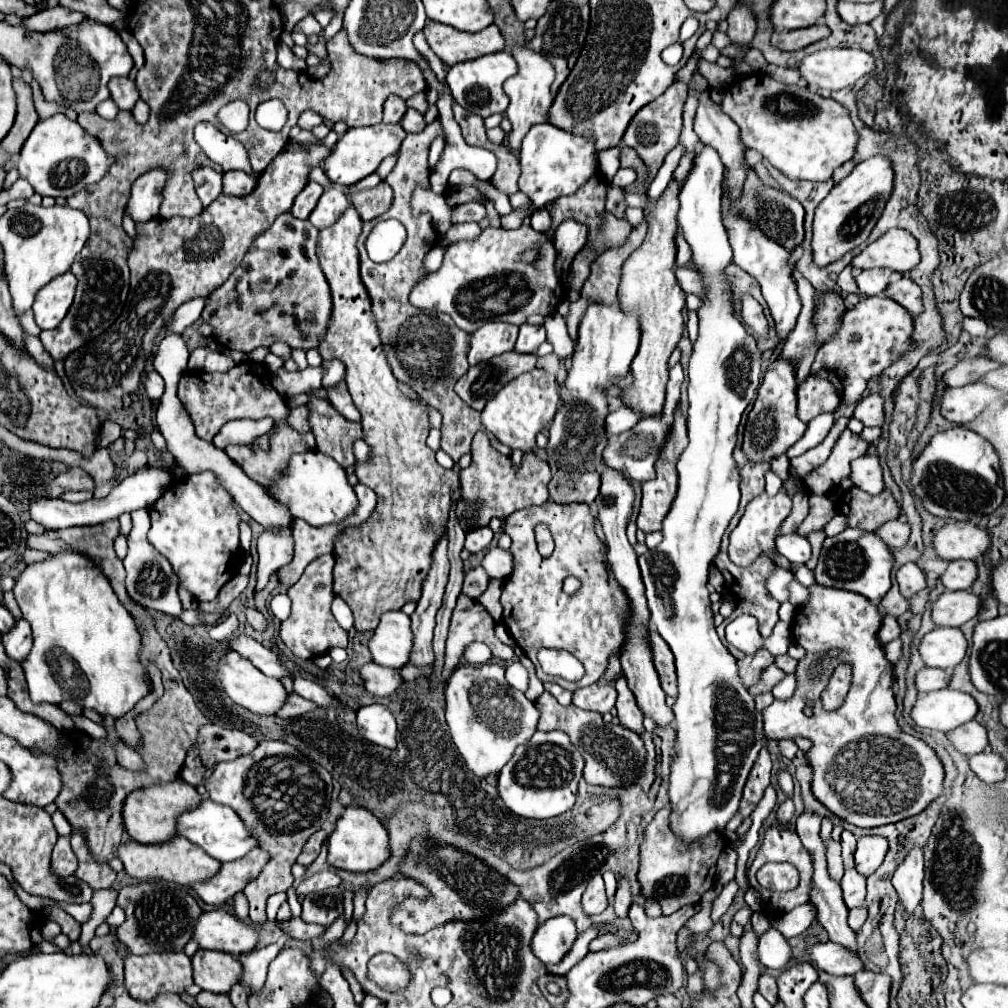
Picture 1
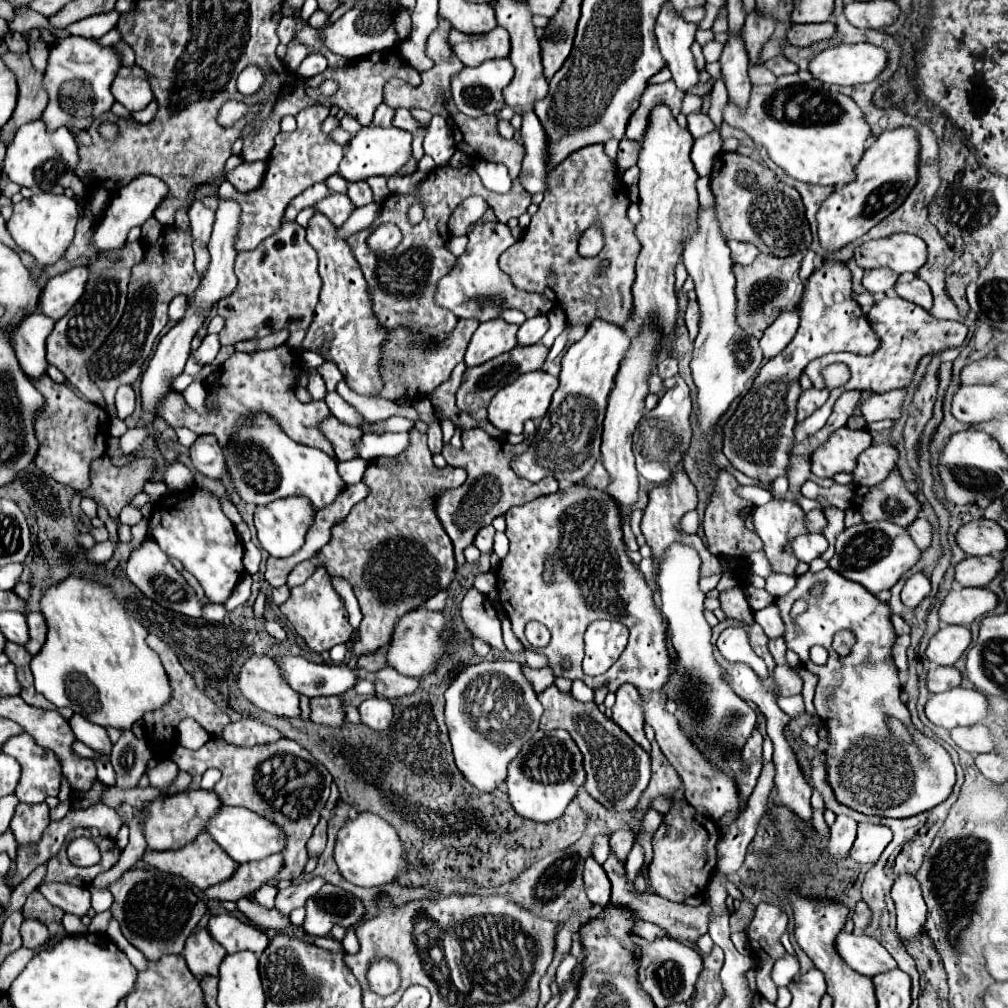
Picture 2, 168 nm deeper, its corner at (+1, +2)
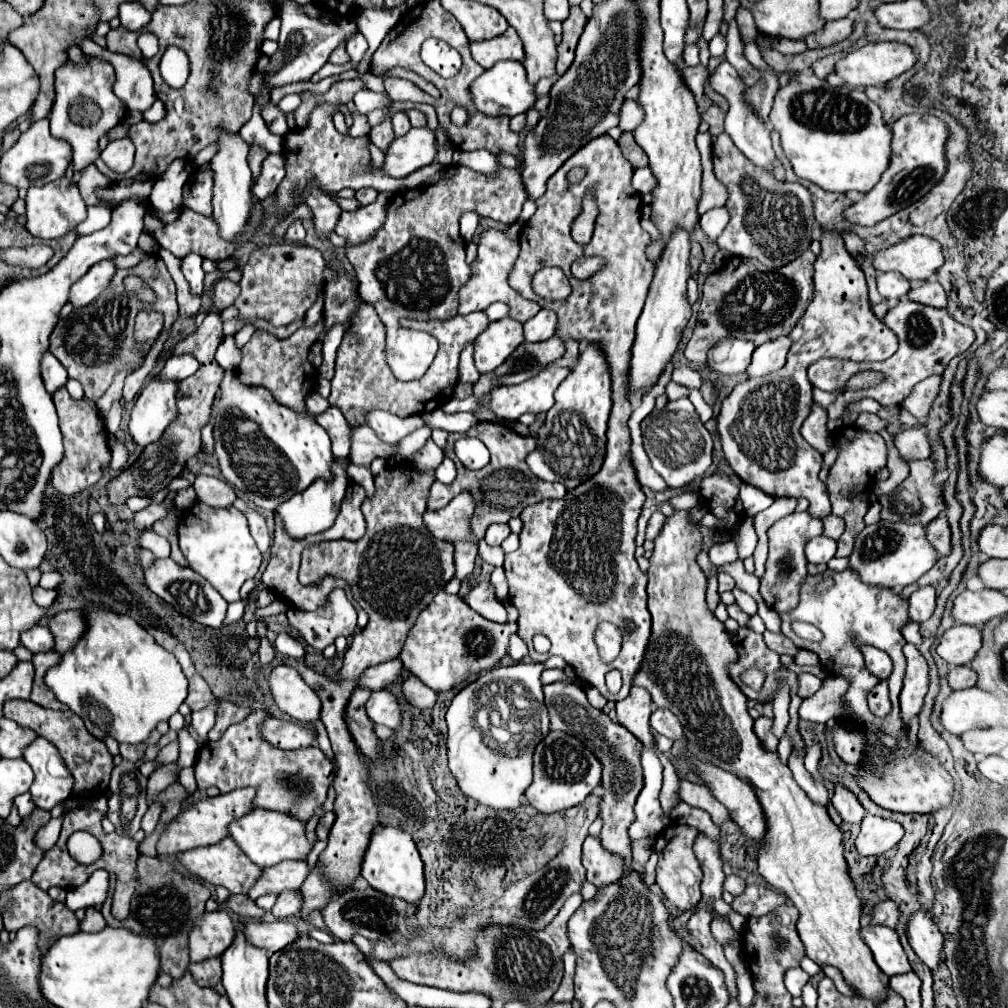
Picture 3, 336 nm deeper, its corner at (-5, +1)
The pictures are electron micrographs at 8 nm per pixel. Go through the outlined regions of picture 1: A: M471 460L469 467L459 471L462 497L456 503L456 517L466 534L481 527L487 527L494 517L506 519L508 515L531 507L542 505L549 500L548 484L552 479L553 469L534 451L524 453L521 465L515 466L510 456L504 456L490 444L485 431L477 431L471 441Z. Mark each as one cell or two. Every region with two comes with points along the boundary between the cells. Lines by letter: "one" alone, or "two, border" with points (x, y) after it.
A: one

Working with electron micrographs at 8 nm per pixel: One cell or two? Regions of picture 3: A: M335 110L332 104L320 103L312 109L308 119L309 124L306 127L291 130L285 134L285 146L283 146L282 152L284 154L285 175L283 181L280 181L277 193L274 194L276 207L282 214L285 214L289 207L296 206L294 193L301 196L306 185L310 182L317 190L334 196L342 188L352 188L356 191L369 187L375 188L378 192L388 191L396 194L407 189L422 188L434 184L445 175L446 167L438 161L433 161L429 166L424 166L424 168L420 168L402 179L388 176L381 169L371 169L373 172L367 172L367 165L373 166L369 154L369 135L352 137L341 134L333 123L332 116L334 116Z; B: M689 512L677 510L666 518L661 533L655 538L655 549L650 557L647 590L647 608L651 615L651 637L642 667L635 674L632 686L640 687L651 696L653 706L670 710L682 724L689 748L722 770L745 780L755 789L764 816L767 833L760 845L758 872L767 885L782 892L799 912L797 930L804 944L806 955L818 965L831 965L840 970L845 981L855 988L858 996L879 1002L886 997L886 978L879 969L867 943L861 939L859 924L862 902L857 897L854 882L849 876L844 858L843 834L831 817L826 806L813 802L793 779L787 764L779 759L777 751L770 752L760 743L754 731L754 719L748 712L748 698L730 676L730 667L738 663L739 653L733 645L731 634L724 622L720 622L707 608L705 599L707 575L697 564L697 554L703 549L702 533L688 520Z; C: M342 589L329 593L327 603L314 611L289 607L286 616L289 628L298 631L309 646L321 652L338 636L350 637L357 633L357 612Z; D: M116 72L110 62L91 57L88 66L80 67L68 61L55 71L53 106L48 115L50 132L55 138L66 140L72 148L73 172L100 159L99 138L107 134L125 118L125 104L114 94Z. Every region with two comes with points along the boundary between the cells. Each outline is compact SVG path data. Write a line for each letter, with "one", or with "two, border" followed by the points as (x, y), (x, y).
A: one
B: one
C: one
D: one

